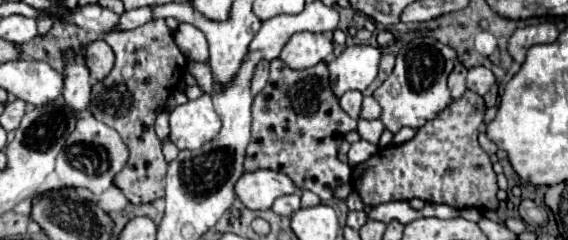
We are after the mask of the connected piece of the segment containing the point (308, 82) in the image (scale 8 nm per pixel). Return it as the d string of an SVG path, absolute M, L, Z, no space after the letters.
M274 59L270 63L270 79L266 87L254 97L252 103L252 139L246 149L246 171L258 171L258 169L270 169L280 171L296 183L298 189L310 189L316 195L320 195L322 201L332 199L334 187L342 183L350 183L352 169L348 163L338 161L338 145L342 143L344 135L348 131L356 129L356 119L348 117L334 97L330 83L328 83L328 69L326 63L318 63L316 67L294 71L284 61Z

